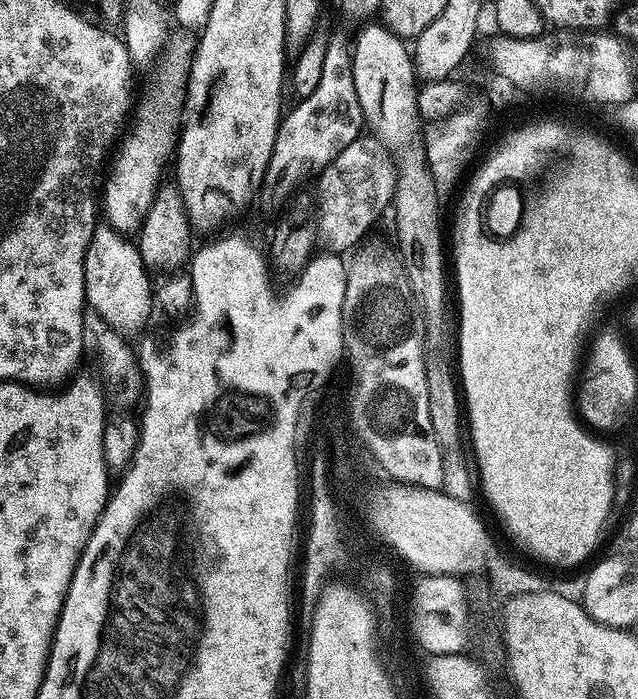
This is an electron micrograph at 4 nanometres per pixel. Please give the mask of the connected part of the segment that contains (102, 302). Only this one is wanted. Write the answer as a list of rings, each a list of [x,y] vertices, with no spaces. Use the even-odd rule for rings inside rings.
[[[107,222],[97,223],[86,246],[84,259],[84,298],[89,309],[97,312],[110,327],[121,334],[136,332],[154,312],[153,281],[148,280],[149,269],[140,256],[139,247],[132,244],[125,233]]]

